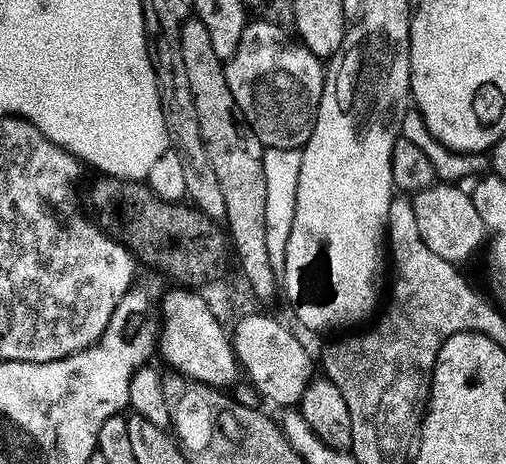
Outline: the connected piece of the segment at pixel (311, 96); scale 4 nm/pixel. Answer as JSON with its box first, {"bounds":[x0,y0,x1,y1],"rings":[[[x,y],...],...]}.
{"bounds":[225,20,326,150],"rings":[[[253,20],[246,21],[239,48],[235,48],[235,56],[225,63],[227,85],[231,88],[231,96],[235,96],[235,104],[243,108],[243,116],[247,116],[262,146],[271,150],[301,150],[305,147],[315,128],[319,100],[323,96],[326,67],[322,59],[314,56],[300,41],[290,38],[273,22],[256,26]]]}

